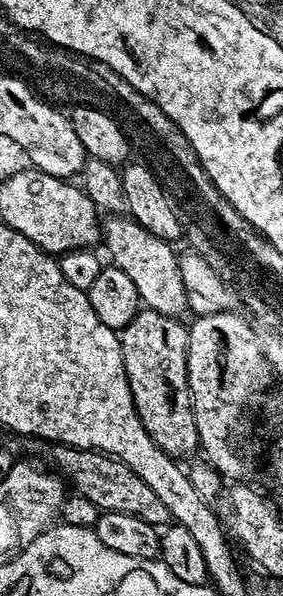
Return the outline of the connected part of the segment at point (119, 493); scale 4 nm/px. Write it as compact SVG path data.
M51 444L48 449L47 456L52 464L50 467L57 470L58 475L72 489L75 487L74 491L80 497L95 504L99 510L133 514L156 526L166 525L171 520L171 512L165 502L161 502L161 498L157 498L157 494L153 494L153 490L149 490L149 486L145 486L145 482L141 482L133 470L129 470L129 466L115 457L90 448L70 448L68 444Z

